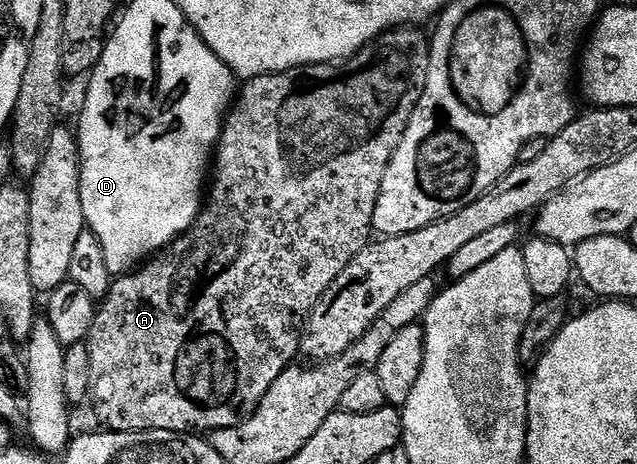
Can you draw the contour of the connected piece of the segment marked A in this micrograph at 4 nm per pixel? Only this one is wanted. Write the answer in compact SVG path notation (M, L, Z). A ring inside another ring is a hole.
M416 25L394 27L391 31L385 31L383 35L378 36L377 39L373 39L372 42L366 44L357 55L353 55L350 59L334 63L312 63L308 67L295 67L289 71L279 71L273 75L259 75L258 77L247 80L239 88L238 94L235 96L234 102L231 104L230 110L225 118L224 127L220 130L220 142L217 143L214 152L214 170L210 175L210 186L207 188L206 198L203 200L200 212L197 213L196 220L192 222L192 227L188 231L183 231L171 245L153 255L151 259L137 267L135 271L113 278L112 287L96 308L96 316L94 317L92 328L86 340L90 355L90 399L92 403L93 401L96 402L96 411L100 414L100 419L104 422L103 426L107 430L211 433L218 429L236 427L243 419L249 419L253 415L258 409L262 397L266 397L270 385L274 385L274 381L278 381L280 374L293 366L295 359L292 358L295 355L299 356L301 354L300 341L302 338L302 328L308 316L311 315L314 305L324 296L326 289L330 289L330 285L336 280L338 273L342 273L342 269L346 269L346 265L350 265L350 261L354 261L354 257L358 257L360 250L363 247L367 247L373 238L372 222L374 221L374 205L378 205L378 193L382 189L382 181L386 177L386 169L390 165L390 161L394 157L394 153L406 133L406 125L410 121L410 117L414 113L414 109L426 89L426 73L430 69L430 39L427 34L423 35L420 31L423 30Z

